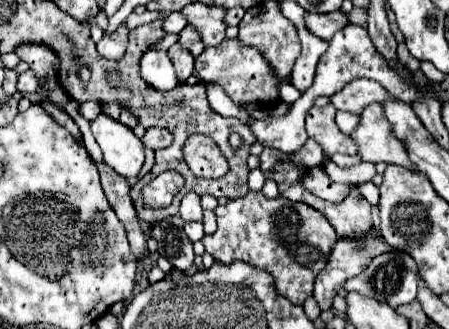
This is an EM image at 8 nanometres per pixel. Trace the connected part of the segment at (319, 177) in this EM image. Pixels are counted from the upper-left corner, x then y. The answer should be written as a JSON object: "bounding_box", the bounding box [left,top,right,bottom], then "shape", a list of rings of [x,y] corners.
{"bounding_box":[301,167,349,201],"shape":[[[315,167],[315,169],[309,169],[303,179],[301,179],[301,185],[311,191],[313,195],[321,197],[321,199],[327,199],[327,201],[343,201],[343,197],[349,193],[349,185],[341,185],[341,183],[333,183],[327,175],[325,175],[325,169],[323,167]]]}

